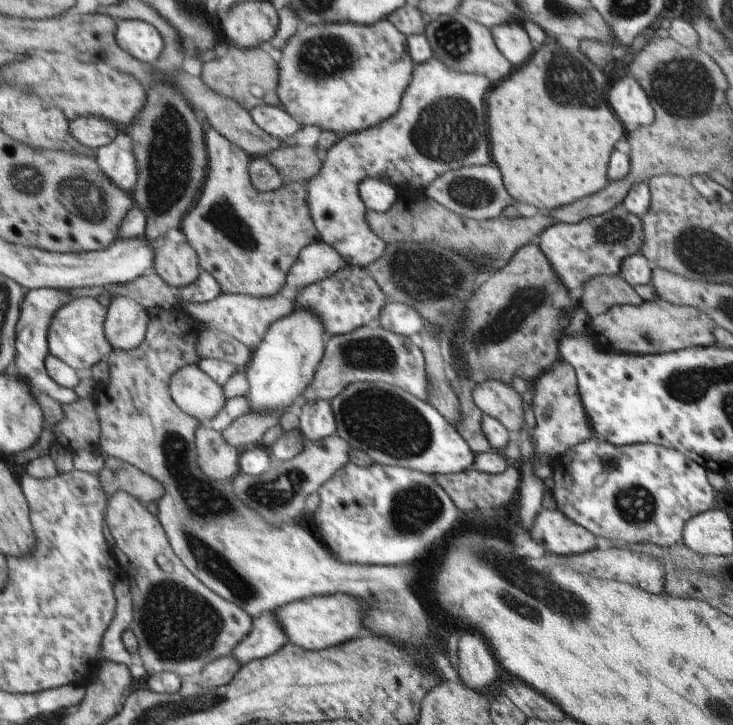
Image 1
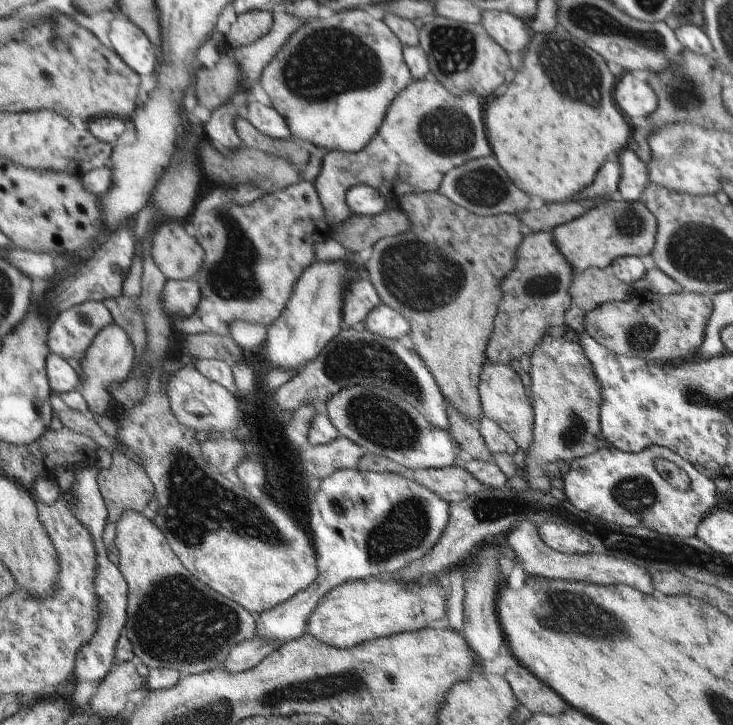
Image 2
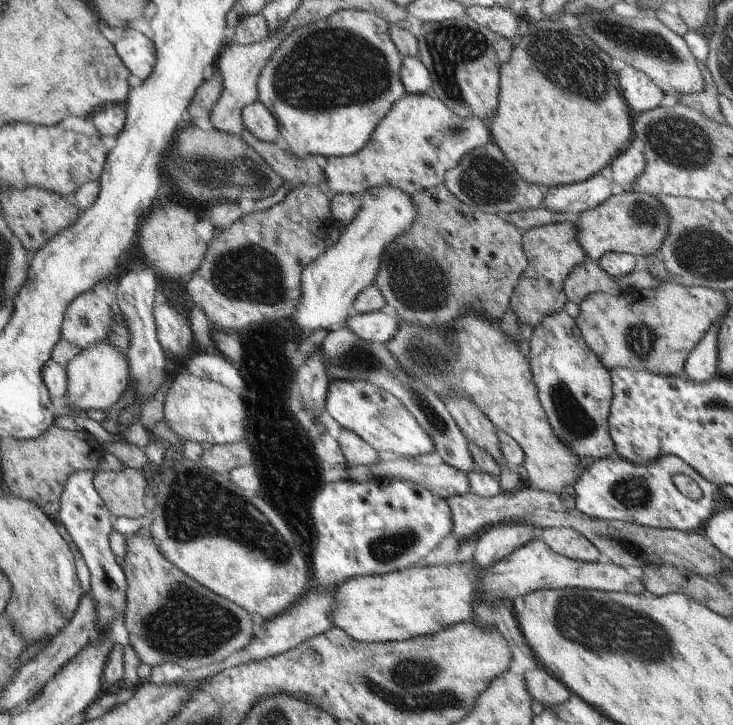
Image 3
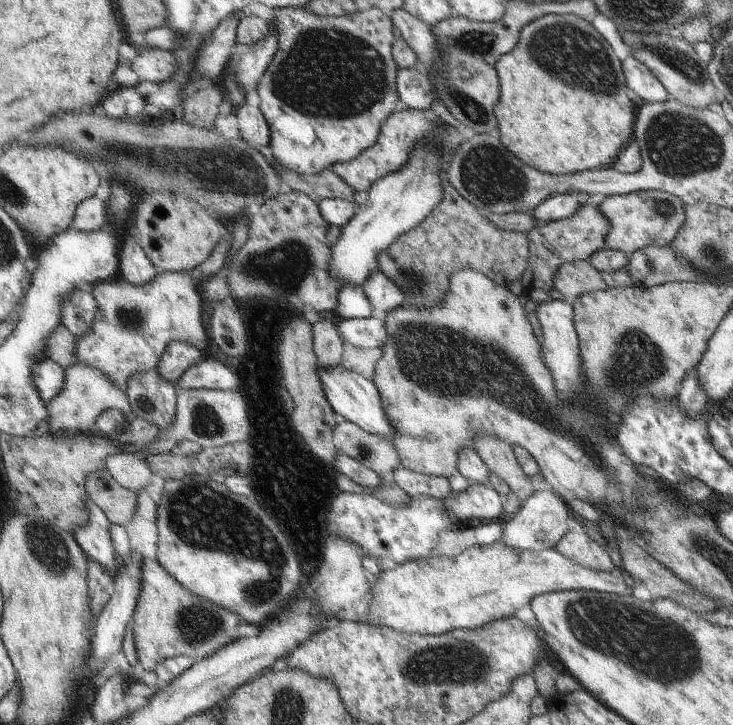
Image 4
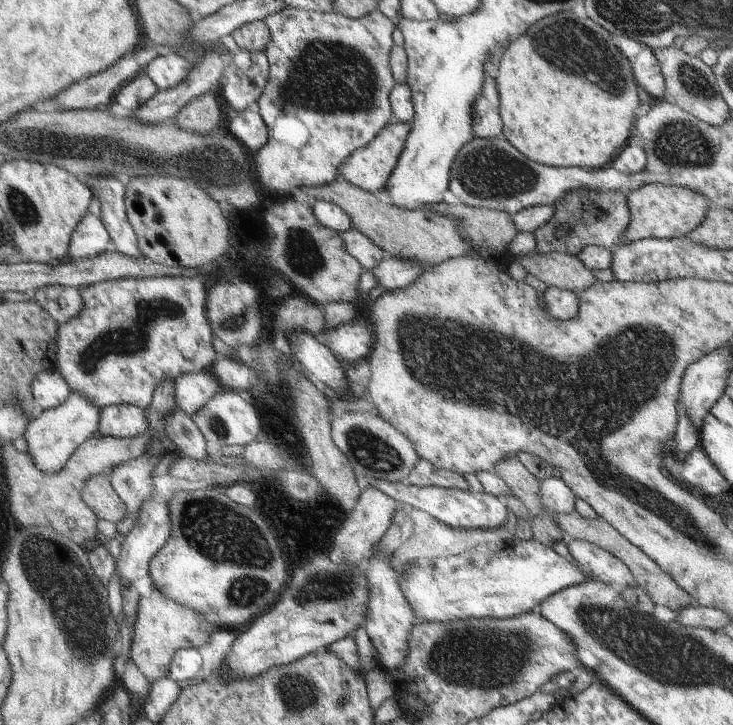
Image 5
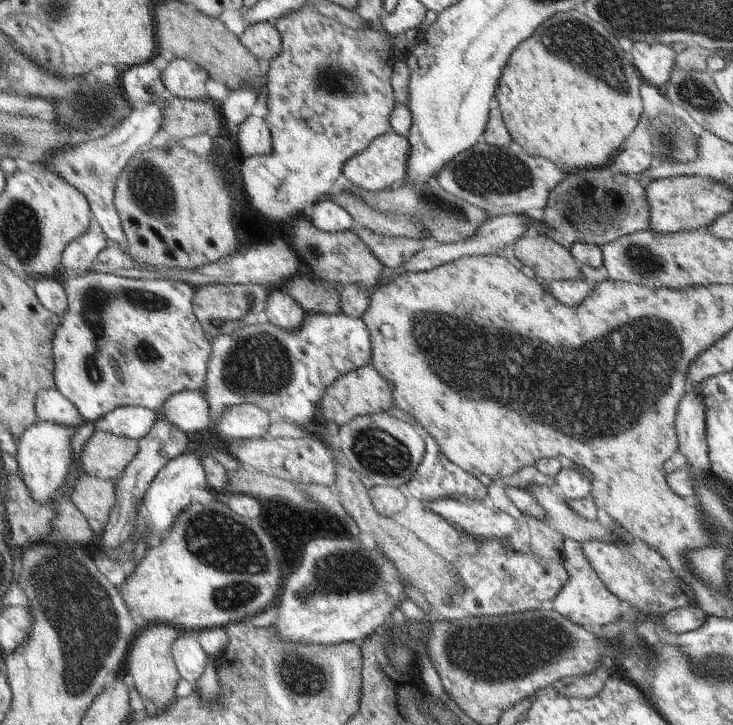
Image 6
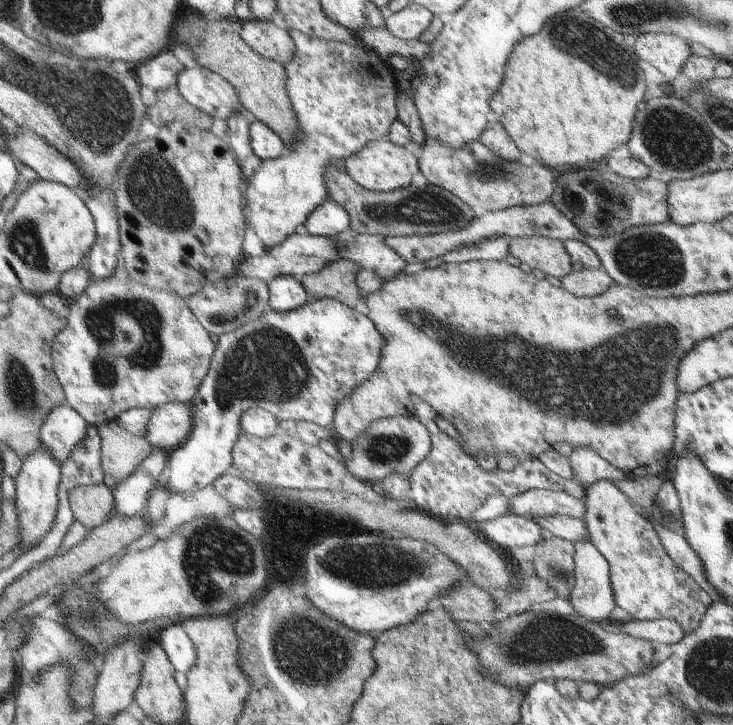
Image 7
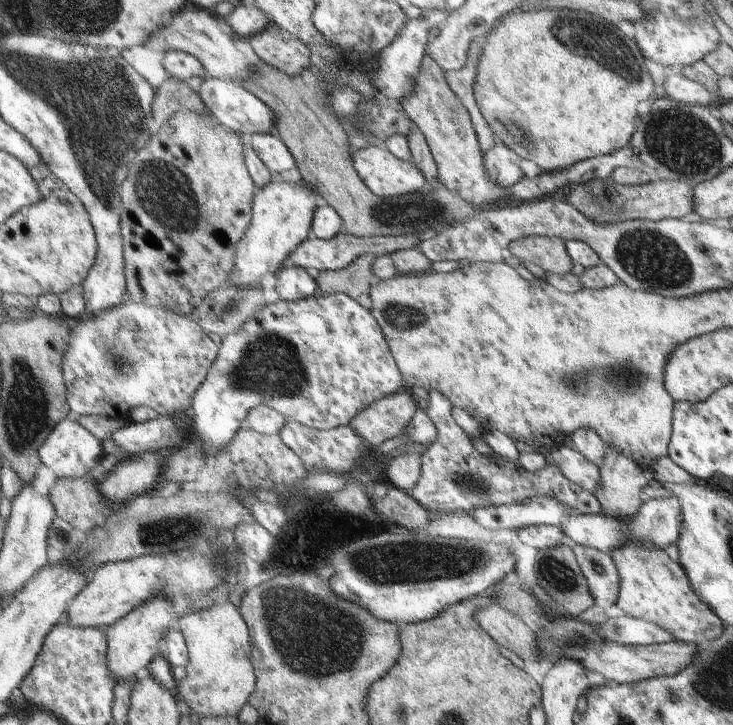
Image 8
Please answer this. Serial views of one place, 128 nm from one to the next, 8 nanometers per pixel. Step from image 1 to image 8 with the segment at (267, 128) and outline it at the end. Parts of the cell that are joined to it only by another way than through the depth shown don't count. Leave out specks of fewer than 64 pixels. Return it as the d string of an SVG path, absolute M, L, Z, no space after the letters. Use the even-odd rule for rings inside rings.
M273 132L271 134L251 134L247 139L255 156L263 162L273 177L280 172L295 168L295 160L285 143Z

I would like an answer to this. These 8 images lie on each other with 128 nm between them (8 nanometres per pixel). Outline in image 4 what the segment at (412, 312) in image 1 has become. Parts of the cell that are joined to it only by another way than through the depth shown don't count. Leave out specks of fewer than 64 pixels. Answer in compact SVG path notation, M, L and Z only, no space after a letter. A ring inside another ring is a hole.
M370 315L367 318L338 320L338 334L353 348L380 348L385 343L385 328L379 318Z

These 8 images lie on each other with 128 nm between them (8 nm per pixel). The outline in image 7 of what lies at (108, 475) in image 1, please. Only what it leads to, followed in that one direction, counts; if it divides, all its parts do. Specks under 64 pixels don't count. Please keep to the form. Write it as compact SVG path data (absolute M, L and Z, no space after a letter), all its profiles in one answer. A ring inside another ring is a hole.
M104 483L79 485L67 494L74 518L91 531L113 512L112 490Z

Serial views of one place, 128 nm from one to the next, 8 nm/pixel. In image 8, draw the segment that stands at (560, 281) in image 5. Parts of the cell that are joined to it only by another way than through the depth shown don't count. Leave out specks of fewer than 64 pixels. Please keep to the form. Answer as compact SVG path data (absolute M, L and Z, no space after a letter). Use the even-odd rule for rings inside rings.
M521 236L507 247L521 262L532 262L547 274L568 274L573 265L564 241L555 236Z

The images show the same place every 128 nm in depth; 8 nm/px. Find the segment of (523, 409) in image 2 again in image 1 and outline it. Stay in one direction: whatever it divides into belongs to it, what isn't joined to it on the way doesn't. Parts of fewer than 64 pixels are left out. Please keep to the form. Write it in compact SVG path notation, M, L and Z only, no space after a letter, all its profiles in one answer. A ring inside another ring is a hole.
M488 379L479 385L476 384L472 391L472 400L483 415L496 419L510 434L519 430L523 424L523 412L519 408L519 395L511 390L511 383L505 385Z

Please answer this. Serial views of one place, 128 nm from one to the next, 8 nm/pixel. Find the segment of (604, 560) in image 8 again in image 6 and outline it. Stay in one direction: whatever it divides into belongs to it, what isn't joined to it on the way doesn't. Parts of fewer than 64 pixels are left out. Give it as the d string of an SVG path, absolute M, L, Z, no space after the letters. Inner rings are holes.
M563 537L561 558L563 558L565 572L568 572L568 582L560 588L557 596L553 598L553 610L561 614L563 618L567 618L569 622L583 626L585 629L587 629L587 626L593 626L593 624L605 626L605 624L611 624L611 622L619 622L619 608L617 608L619 600L600 580L595 570L591 568L591 564L587 562L587 558L581 552L580 543L571 540L571 538Z

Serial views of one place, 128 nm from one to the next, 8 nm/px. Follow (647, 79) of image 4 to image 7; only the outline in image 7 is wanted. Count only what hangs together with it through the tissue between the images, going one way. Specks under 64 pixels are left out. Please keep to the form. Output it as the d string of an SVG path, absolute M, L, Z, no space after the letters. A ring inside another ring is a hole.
M645 32L636 36L631 51L659 70L665 80L672 81L681 72L685 61L691 58L688 46L691 40L665 32Z

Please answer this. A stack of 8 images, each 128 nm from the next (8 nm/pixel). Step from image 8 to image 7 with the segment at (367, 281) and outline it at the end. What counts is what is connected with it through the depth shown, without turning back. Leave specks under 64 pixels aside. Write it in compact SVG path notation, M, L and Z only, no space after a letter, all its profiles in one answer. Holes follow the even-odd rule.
M347 258L329 262L319 272L301 278L301 286L305 288L307 300L333 299L339 300L347 308L364 312L366 295L360 294L356 288L359 266Z

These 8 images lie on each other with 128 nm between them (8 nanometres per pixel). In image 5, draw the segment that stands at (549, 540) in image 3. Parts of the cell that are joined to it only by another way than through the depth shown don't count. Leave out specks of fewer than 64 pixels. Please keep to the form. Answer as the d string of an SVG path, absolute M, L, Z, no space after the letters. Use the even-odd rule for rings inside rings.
M577 539L564 541L569 557L595 579L607 583L609 586L617 586L619 590L629 585L635 586L635 582L623 562L619 561L615 556L612 556L607 550L601 549L599 546L587 541L579 541Z

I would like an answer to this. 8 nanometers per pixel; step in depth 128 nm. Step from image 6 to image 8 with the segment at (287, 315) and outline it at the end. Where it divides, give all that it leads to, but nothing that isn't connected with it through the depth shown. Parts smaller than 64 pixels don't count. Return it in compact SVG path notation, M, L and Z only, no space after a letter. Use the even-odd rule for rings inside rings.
M297 266L283 268L272 285L281 300L306 299L317 292L314 276L310 276L307 270Z

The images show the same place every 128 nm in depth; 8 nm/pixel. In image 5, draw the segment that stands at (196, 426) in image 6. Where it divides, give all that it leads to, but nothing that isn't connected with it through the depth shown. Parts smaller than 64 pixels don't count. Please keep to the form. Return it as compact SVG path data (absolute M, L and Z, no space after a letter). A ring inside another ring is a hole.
M204 369L180 375L173 382L174 404L189 416L195 413L211 396L222 391L216 376L204 372Z

